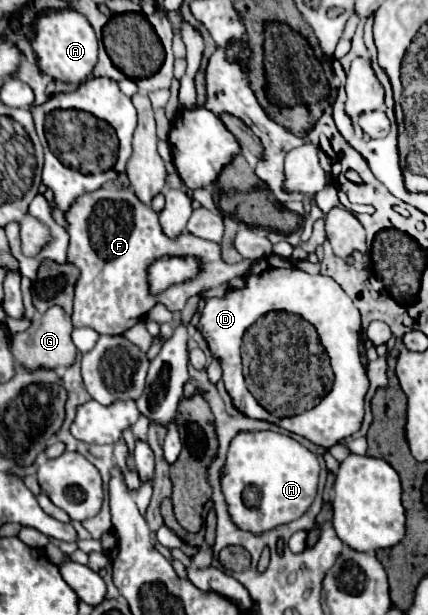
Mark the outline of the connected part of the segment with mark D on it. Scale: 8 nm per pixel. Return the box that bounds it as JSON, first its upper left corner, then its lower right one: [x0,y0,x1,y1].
[200,255,370,447]

